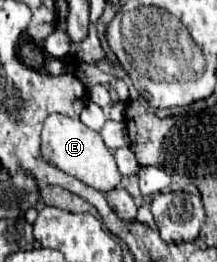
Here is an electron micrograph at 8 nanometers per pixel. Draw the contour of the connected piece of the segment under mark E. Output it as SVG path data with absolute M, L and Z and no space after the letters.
M49 114L49 118L43 124L41 150L47 162L53 162L67 174L79 178L87 186L97 188L101 192L109 192L121 182L121 174L115 164L115 158L111 150L105 146L101 134L87 128L79 118L71 118L65 114Z

